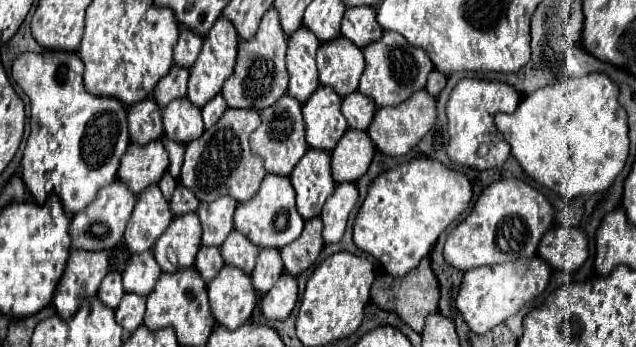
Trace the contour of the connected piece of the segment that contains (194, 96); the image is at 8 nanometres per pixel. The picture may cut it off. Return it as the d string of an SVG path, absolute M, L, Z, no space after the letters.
M218 18L218 22L212 26L212 30L204 38L202 52L194 66L190 68L190 82L188 82L188 100L194 106L204 106L208 100L212 100L220 90L224 80L232 74L234 70L234 60L236 60L236 46L238 46L238 32L234 24L228 18Z

